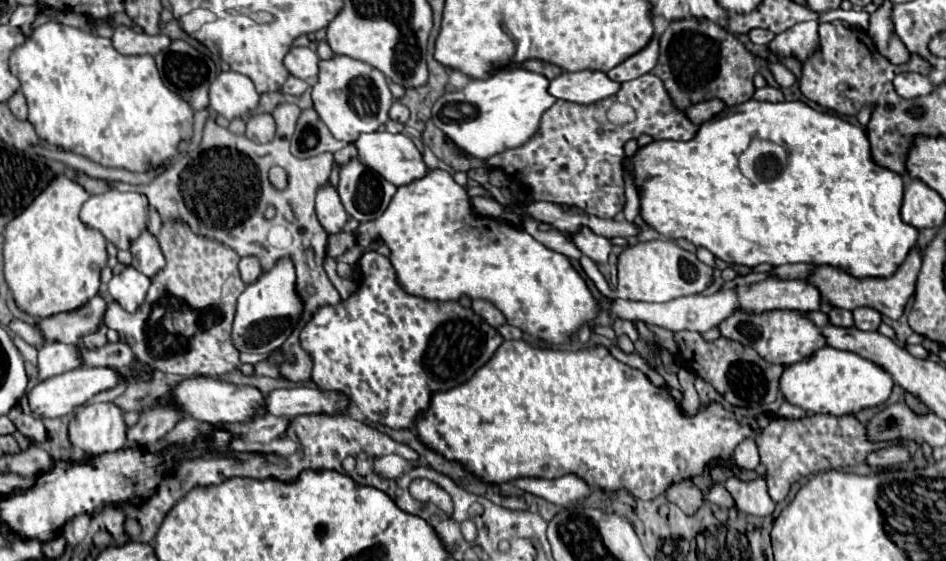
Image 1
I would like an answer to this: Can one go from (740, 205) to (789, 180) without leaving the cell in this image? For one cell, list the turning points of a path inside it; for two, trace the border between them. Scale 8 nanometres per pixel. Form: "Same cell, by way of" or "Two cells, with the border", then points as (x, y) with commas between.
Same cell, by way of (741, 212), (764, 212)

